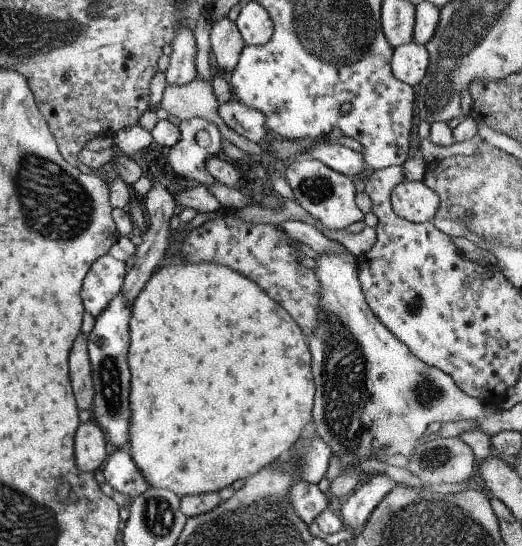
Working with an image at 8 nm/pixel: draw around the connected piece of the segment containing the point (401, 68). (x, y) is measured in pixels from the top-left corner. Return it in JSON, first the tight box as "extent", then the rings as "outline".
{"extent":[389,41,428,86],"outline":[[[413,41],[393,48],[389,60],[393,77],[410,86],[418,84],[423,79],[427,64],[428,53],[425,46]]]}

